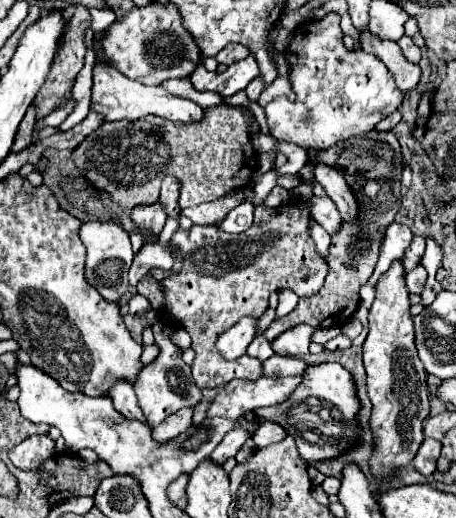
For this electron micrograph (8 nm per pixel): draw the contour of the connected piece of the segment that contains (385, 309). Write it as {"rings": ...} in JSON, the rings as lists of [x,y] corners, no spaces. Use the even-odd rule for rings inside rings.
{"rings":[[[394,261],[376,283],[376,299],[368,311],[368,337],[364,341],[364,367],[368,381],[368,397],[372,401],[370,431],[374,453],[370,467],[380,481],[398,467],[408,467],[416,455],[424,433],[422,423],[430,415],[428,387],[424,383],[424,367],[414,345],[414,327],[410,315],[408,287],[404,281],[402,261]]]}

